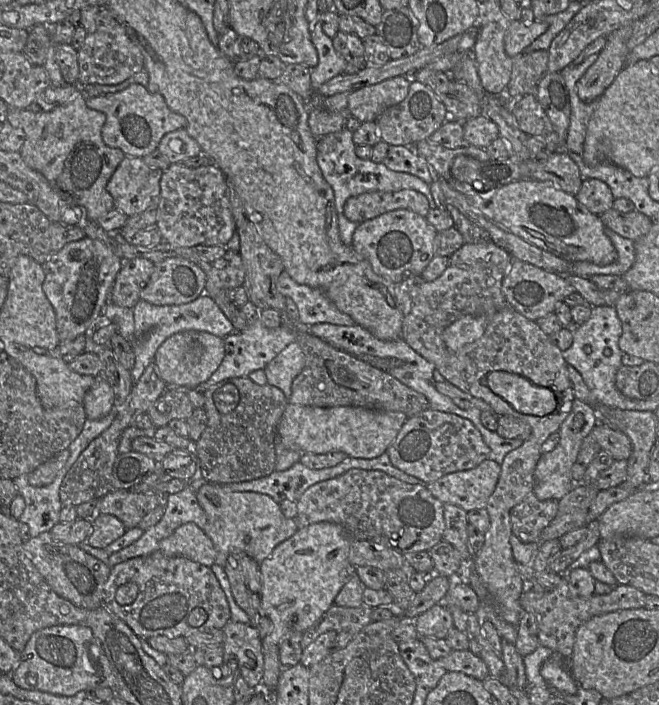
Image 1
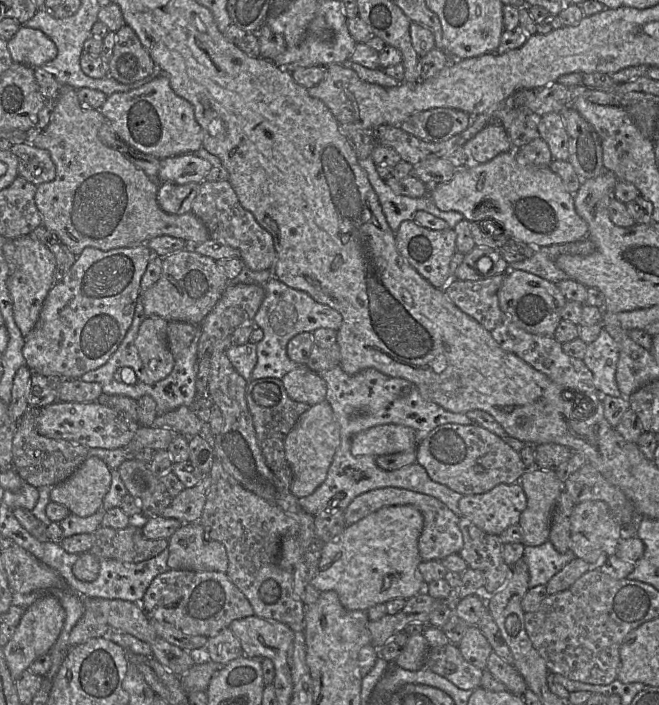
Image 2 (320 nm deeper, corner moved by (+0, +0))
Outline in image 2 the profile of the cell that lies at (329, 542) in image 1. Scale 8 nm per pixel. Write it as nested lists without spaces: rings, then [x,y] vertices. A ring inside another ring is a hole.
[[[411,505],[386,506],[348,525],[339,536],[325,543],[317,574],[311,582],[313,587],[320,592],[336,592],[344,608],[361,611],[390,600],[409,599],[425,592],[427,583],[418,570],[418,565],[423,561],[418,549],[422,528],[423,516]]]

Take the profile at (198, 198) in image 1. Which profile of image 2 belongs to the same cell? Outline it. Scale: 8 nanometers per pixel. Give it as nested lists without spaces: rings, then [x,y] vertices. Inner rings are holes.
[[[204,180],[199,183],[191,213],[205,225],[211,240],[232,247],[239,252],[239,259],[244,267],[252,271],[272,270],[273,272],[276,260],[273,238],[256,221],[253,214],[241,206],[229,180]]]

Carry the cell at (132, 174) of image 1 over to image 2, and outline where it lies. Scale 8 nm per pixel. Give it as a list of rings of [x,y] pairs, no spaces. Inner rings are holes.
[[[160,182],[157,191],[158,204],[168,214],[182,215],[190,213],[198,188],[199,184],[197,183],[178,185]]]

